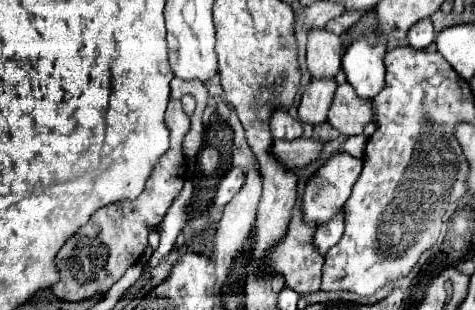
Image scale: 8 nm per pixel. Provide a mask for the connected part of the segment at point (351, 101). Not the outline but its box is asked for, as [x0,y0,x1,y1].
[328,84,372,136]

